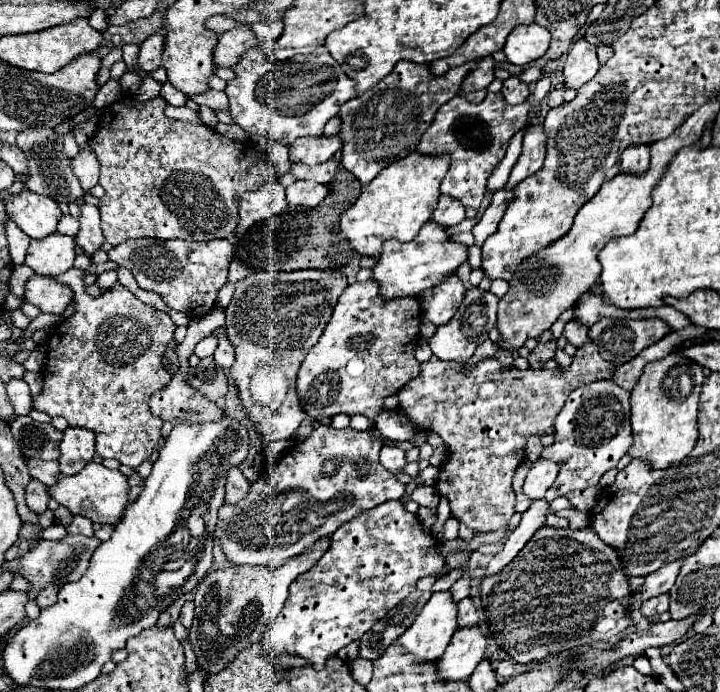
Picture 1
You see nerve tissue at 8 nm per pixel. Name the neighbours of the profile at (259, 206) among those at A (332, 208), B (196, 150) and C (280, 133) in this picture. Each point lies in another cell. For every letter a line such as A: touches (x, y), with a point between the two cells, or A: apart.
A: touches (261, 220)
B: touches (239, 202)
C: apart

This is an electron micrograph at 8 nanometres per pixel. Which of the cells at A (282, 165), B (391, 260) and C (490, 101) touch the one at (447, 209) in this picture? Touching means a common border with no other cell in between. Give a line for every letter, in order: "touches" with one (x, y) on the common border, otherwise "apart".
A: apart
B: touches (437, 224)
C: touches (456, 198)

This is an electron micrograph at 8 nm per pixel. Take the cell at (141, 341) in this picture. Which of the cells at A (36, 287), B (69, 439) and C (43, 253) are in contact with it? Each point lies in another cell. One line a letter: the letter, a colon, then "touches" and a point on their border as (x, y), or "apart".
A: touches (65, 285)
B: touches (91, 431)
C: touches (63, 272)

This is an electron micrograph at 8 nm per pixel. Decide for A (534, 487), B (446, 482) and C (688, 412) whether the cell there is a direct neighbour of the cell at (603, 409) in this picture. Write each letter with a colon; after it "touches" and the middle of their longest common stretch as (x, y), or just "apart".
A: touches (557, 473)
B: touches (569, 394)
C: touches (630, 422)

